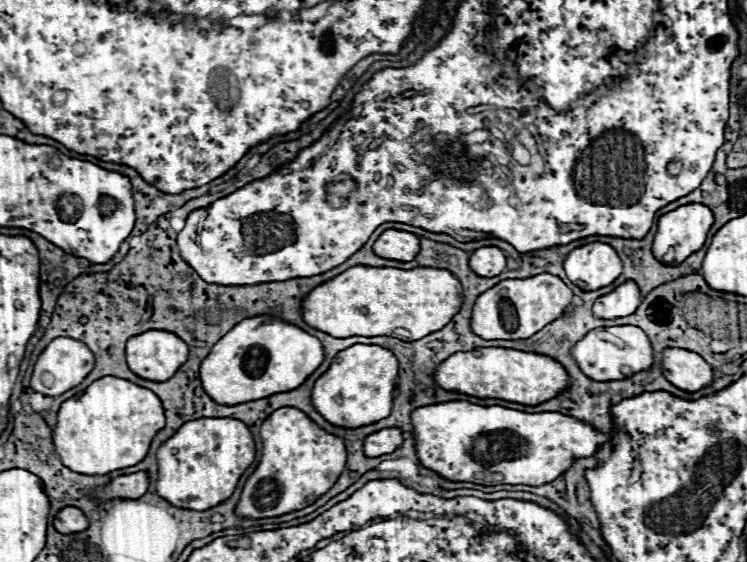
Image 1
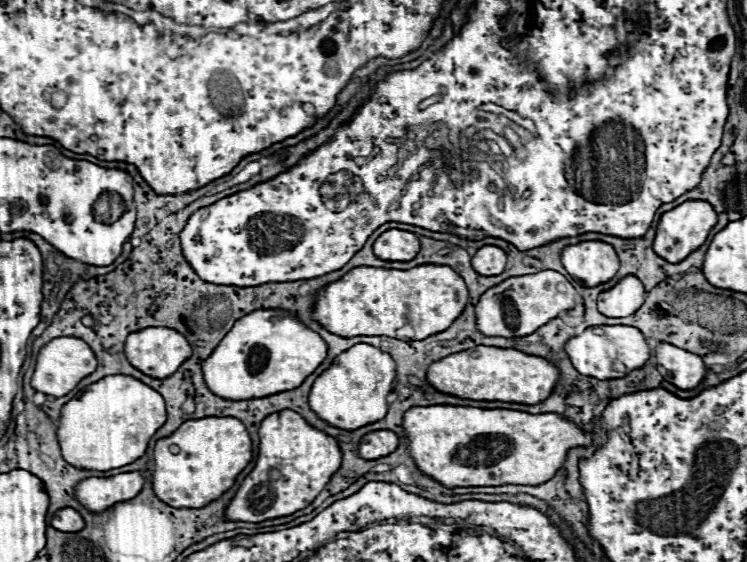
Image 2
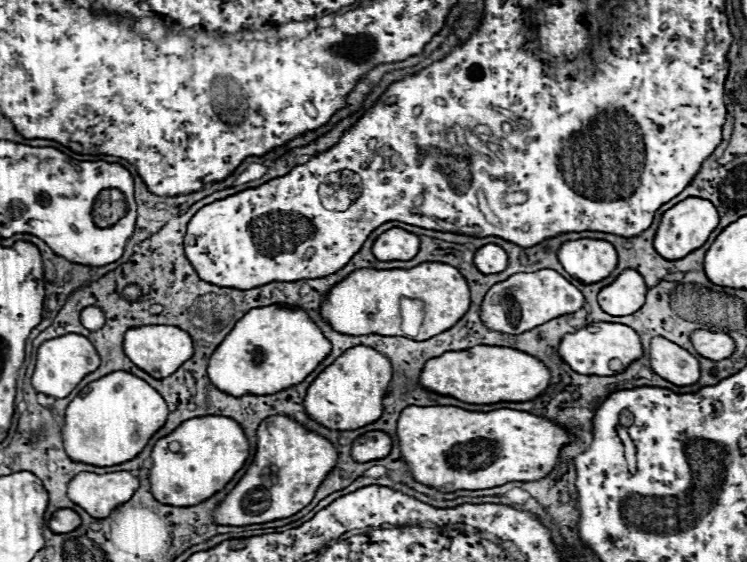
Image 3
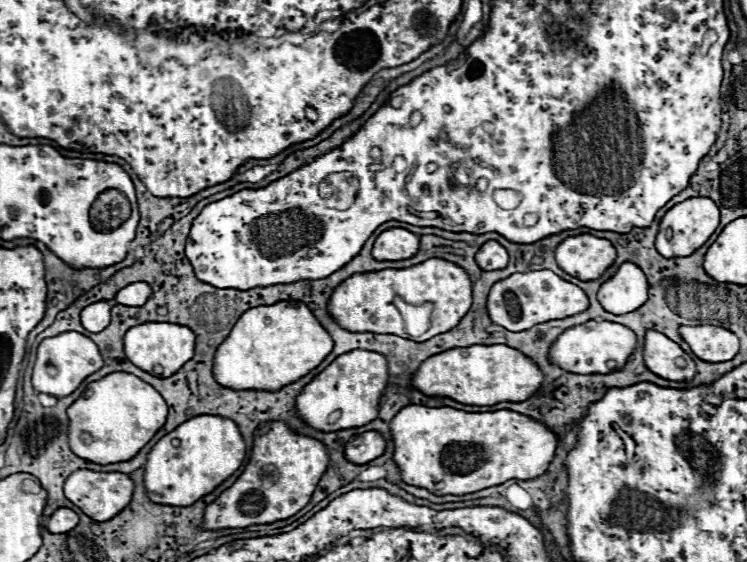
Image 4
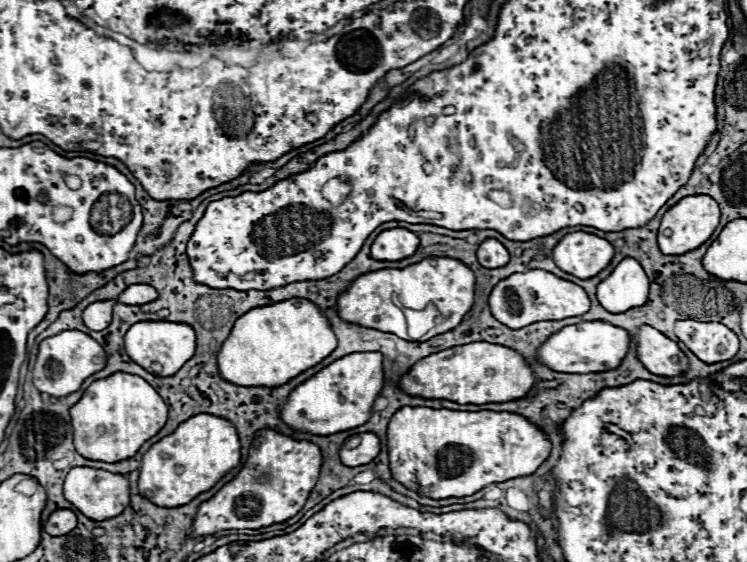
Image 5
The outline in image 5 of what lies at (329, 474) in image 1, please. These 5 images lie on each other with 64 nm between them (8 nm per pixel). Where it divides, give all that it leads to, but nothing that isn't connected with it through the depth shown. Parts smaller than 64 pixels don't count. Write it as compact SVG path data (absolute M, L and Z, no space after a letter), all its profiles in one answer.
M264 428L258 434L262 436L256 436L256 440L252 442L248 460L236 474L236 478L232 478L232 482L218 490L214 498L200 504L192 524L192 536L280 524L298 514L306 504L320 476L320 448L306 440L288 438L272 428Z

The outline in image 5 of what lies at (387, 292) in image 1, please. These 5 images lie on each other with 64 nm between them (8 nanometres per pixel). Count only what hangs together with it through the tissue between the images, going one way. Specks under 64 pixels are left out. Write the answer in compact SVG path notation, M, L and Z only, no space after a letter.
M430 256L418 264L406 266L406 268L388 268L388 270L376 270L358 276L344 292L340 292L336 308L338 316L346 320L348 324L360 324L364 328L374 328L380 332L396 334L404 340L408 340L406 334L406 320L402 310L398 310L392 304L392 294L398 292L398 298L402 298L402 304L406 308L424 308L426 304L434 304L438 308L436 326L428 330L420 340L426 342L436 334L450 332L460 324L464 314L472 308L474 302L474 274L470 268L466 268L460 260L454 258L440 258Z

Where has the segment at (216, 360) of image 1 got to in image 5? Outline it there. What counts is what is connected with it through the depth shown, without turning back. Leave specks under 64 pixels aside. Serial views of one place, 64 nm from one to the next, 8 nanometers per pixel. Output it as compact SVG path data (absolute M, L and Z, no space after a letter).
M284 300L258 306L240 316L218 352L222 380L240 386L276 388L320 364L336 348L336 336L322 312L308 300Z

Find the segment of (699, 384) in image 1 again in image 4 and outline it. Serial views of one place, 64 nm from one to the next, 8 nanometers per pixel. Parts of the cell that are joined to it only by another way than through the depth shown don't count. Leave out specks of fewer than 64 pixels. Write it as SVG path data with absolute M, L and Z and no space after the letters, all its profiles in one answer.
M646 332L644 362L660 378L672 382L690 382L696 376L694 360L672 340L660 332Z

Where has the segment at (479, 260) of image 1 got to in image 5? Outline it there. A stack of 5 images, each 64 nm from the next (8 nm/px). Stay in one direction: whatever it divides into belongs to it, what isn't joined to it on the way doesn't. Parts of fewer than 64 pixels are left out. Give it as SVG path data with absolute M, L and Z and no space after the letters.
M494 238L484 240L478 248L478 262L484 268L502 268L504 264L508 264L508 260L510 260L508 250Z

